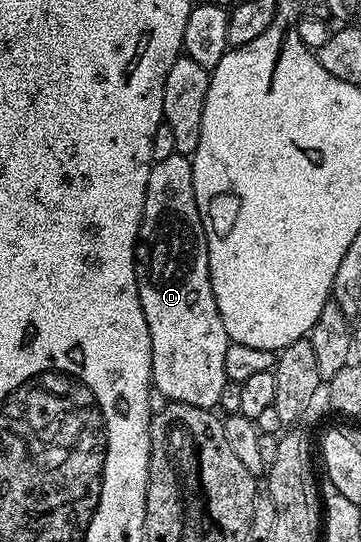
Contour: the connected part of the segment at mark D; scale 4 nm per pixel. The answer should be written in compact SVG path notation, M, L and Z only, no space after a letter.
M174 154L156 161L147 178L147 194L143 202L143 214L141 215L141 234L137 241L137 285L139 286L139 302L143 306L143 314L147 318L147 330L151 334L151 354L153 355L152 387L163 390L166 401L174 404L186 404L187 406L199 406L210 410L219 405L219 394L223 394L225 379L225 367L223 361L227 359L227 346L231 343L227 330L223 326L223 318L217 309L215 294L209 277L209 251L207 250L207 238L203 230L203 222L199 214L199 206L195 202L195 182L193 181L193 161L188 156Z

